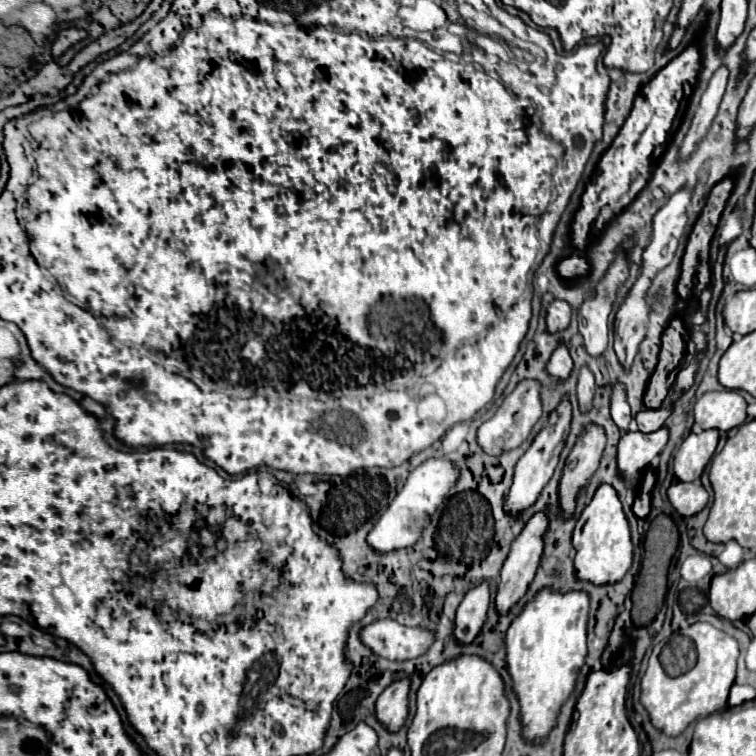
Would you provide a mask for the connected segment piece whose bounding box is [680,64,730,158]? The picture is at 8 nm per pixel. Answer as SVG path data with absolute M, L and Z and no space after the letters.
M724 64L714 72L714 76L712 76L702 100L700 100L700 106L698 106L696 116L692 120L690 132L688 132L688 136L682 144L682 150L680 150L682 158L686 158L686 154L690 154L694 150L694 146L698 144L698 138L702 138L702 134L706 134L706 130L710 128L710 122L714 120L714 116L718 112L718 106L720 106L720 100L726 92L728 76L730 76L730 70Z

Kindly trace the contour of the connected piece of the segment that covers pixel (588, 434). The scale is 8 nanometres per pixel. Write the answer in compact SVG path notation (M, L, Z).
M588 424L582 430L578 442L574 444L564 466L564 476L560 480L560 506L566 518L574 514L576 496L586 488L588 480L596 472L604 446L606 446L606 432L598 424Z

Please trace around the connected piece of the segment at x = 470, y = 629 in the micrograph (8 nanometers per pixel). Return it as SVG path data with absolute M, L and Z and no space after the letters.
M482 580L478 586L470 588L456 612L456 628L454 628L454 636L460 644L470 644L484 620L486 620L486 612L490 606L490 584L486 580Z

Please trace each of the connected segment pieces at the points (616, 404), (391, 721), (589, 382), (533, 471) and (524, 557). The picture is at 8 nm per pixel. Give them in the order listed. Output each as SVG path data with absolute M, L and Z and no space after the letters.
M614 384L612 386L612 420L616 422L616 426L626 432L628 430L628 424L632 420L632 414L630 414L630 404L626 400L626 386L624 384Z
M402 678L394 680L376 700L376 716L392 732L400 730L408 716L408 692L410 678Z
M588 366L580 368L580 378L578 378L578 400L580 400L580 410L588 410L592 406L592 398L596 392L596 382L594 374Z
M562 400L556 406L556 410L548 416L548 424L532 440L526 454L518 460L516 472L514 472L514 482L512 482L512 488L510 488L508 496L506 496L506 512L520 514L522 510L526 510L528 506L532 506L538 500L542 488L548 484L548 480L554 474L554 468L558 464L558 456L560 456L560 452L564 448L566 436L570 434L570 420L572 420L572 404L568 400Z
M542 510L542 512L536 512L526 522L522 532L512 542L510 554L508 554L504 566L502 566L502 572L500 572L500 584L498 584L498 592L496 592L496 608L498 608L500 614L506 614L526 594L528 584L532 582L532 578L536 574L536 568L540 564L540 556L544 552L544 534L546 534L546 530L548 530L548 516L546 516L546 510Z

